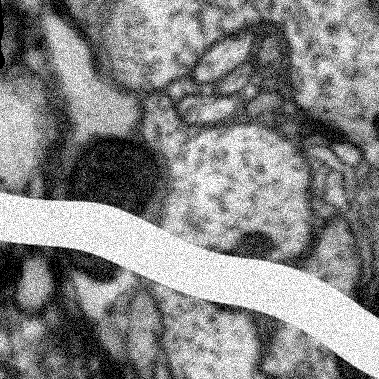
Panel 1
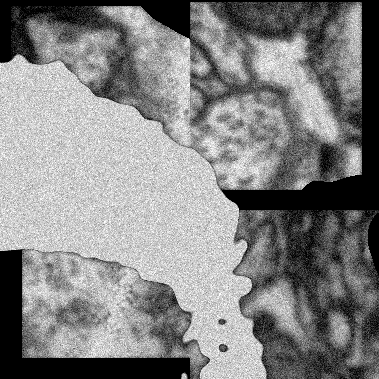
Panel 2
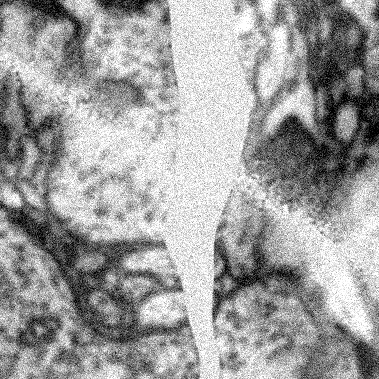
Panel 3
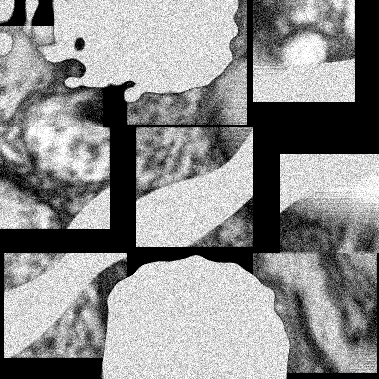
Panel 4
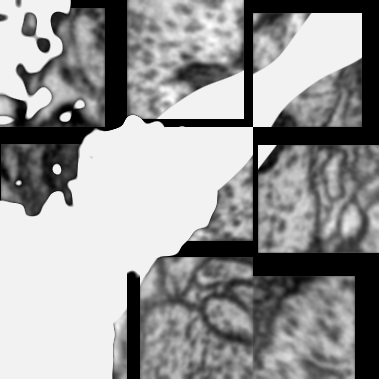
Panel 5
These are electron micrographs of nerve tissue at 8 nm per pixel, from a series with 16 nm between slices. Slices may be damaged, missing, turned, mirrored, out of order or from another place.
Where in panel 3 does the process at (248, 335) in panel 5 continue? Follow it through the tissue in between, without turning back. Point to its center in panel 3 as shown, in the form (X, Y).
(168, 307)

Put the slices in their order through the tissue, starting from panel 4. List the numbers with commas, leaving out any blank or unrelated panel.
4, 1, 5, 3, 2

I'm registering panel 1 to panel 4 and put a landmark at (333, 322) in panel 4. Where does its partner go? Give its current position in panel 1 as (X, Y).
(60, 57)

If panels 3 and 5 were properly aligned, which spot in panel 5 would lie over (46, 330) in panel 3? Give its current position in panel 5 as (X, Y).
(322, 378)

